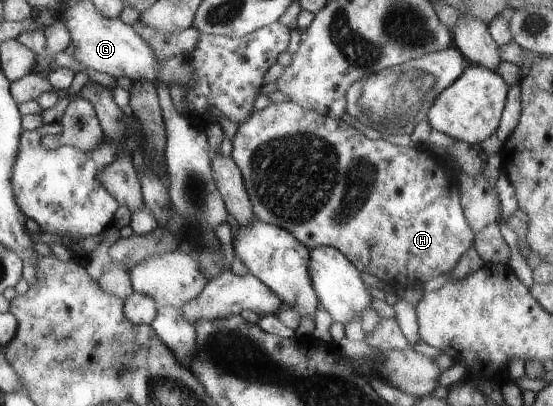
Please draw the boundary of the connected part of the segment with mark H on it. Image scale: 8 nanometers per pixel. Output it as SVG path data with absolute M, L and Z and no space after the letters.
M292 102L271 103L261 111L255 111L248 121L238 125L238 131L232 139L232 160L240 169L246 192L252 203L252 211L261 221L270 223L288 231L299 243L306 248L324 245L340 251L358 272L367 273L381 279L390 289L404 289L406 286L419 286L423 288L426 283L444 273L451 273L458 265L462 255L472 249L477 233L472 233L466 215L462 210L459 193L459 183L454 179L451 172L443 174L442 170L448 169L446 163L428 157L431 153L425 147L397 147L386 141L386 138L368 139L360 131L345 123L341 118L320 115Z

